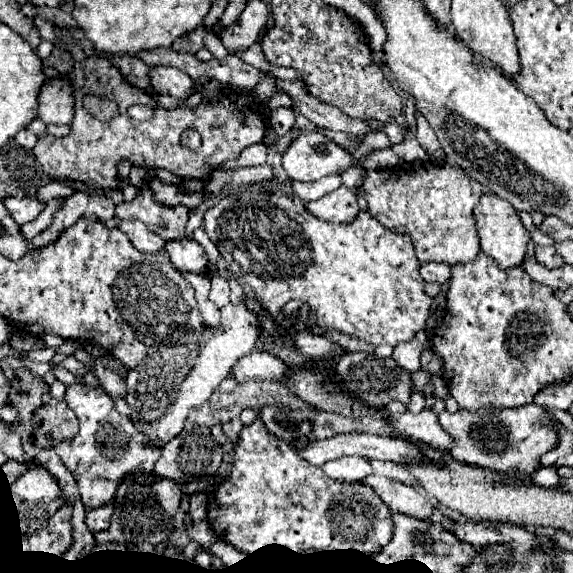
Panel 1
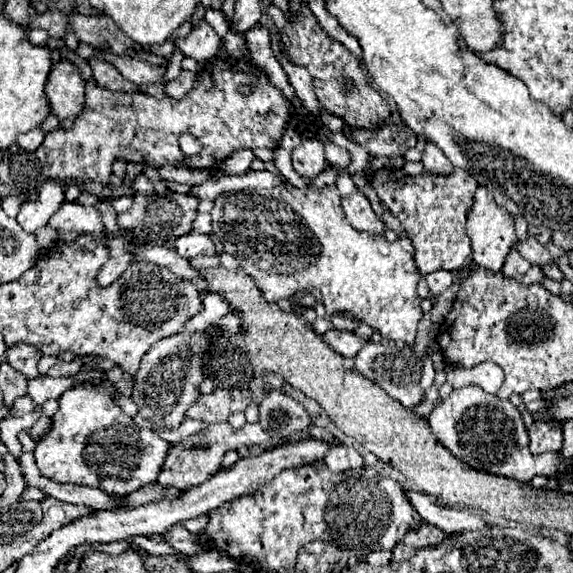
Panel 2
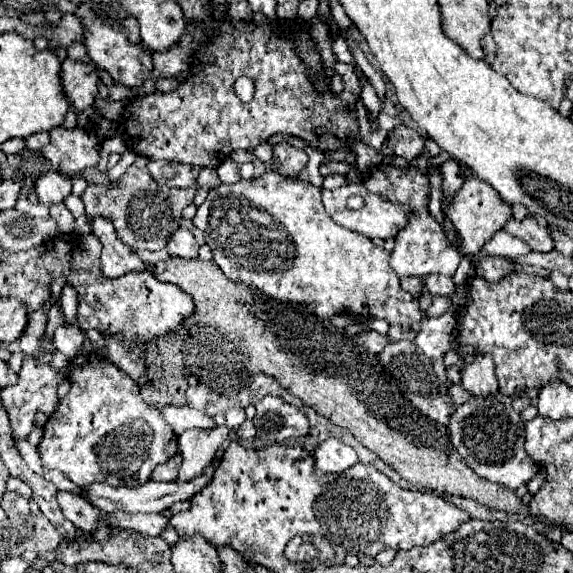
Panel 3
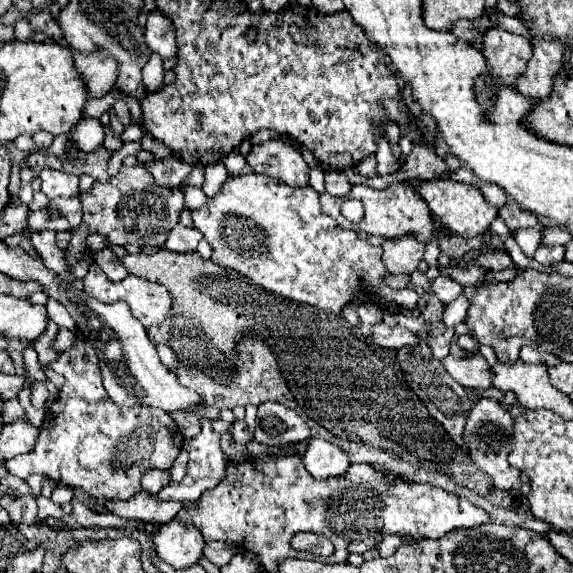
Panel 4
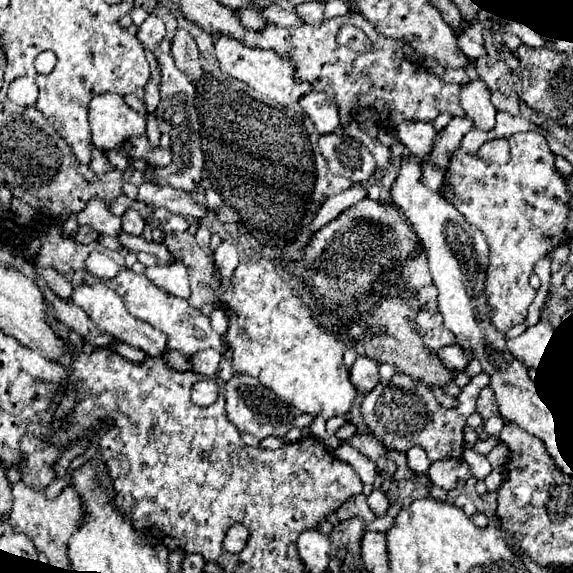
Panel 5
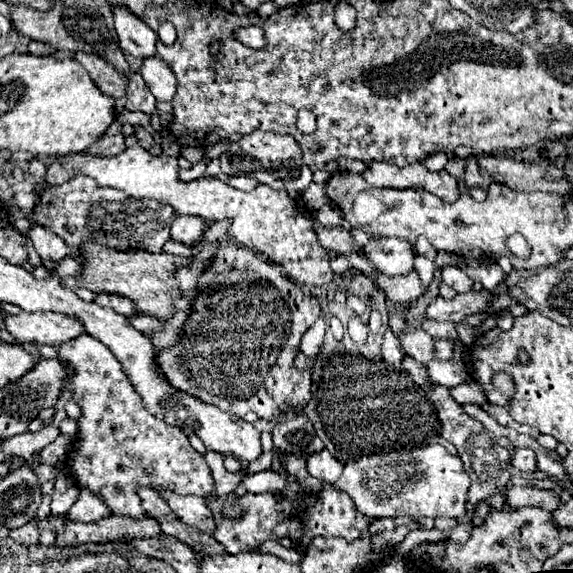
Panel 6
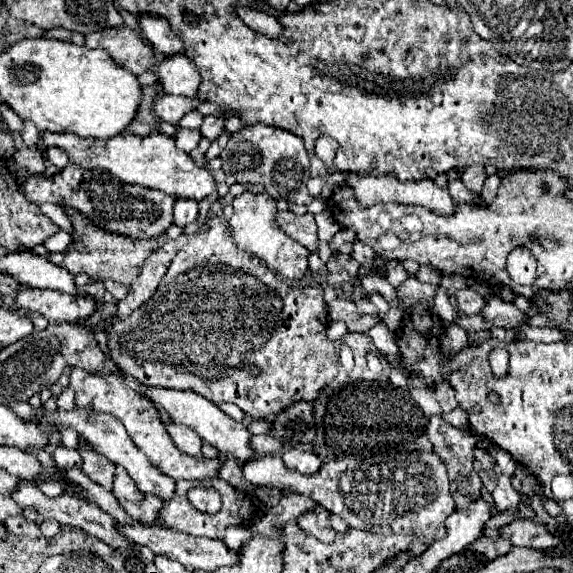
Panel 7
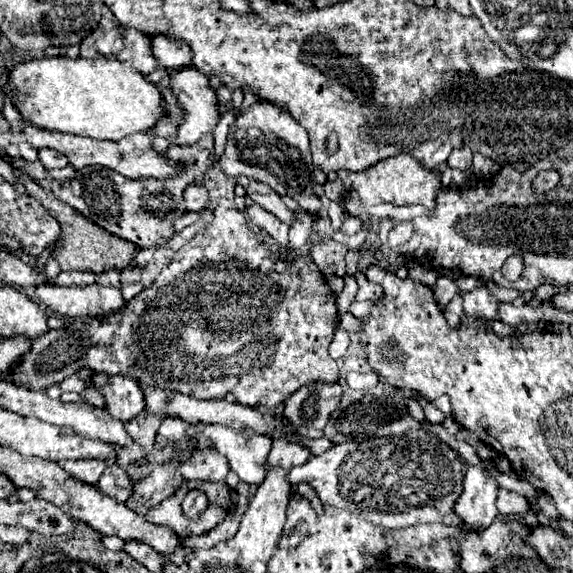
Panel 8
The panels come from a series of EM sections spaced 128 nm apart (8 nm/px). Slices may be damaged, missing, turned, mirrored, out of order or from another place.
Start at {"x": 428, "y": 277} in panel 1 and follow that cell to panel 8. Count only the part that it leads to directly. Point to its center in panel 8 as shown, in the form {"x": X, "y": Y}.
{"x": 479, "y": 304}

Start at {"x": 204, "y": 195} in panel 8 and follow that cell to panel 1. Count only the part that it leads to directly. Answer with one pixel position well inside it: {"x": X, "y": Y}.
{"x": 187, "y": 255}

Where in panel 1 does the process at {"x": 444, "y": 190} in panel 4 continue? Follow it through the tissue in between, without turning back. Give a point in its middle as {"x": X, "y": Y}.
{"x": 503, "y": 236}

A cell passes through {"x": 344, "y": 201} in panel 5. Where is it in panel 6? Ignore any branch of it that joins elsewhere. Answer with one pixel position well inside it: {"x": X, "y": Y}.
{"x": 312, "y": 341}

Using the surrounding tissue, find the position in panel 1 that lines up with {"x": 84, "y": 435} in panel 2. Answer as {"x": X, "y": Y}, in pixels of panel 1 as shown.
{"x": 91, "y": 430}

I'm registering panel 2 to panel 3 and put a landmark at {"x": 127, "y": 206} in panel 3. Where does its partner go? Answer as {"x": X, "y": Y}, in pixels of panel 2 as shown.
{"x": 130, "y": 209}

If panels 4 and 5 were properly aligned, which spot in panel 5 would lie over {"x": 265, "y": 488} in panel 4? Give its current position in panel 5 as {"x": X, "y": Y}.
{"x": 377, "y": 105}

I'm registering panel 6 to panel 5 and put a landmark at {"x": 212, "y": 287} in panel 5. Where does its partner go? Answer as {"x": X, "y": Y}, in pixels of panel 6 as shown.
{"x": 355, "y": 247}

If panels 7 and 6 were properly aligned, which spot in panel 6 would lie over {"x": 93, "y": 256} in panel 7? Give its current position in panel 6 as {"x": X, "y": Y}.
{"x": 90, "y": 273}

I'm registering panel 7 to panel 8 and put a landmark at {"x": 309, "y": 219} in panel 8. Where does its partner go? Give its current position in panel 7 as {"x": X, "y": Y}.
{"x": 303, "y": 224}

